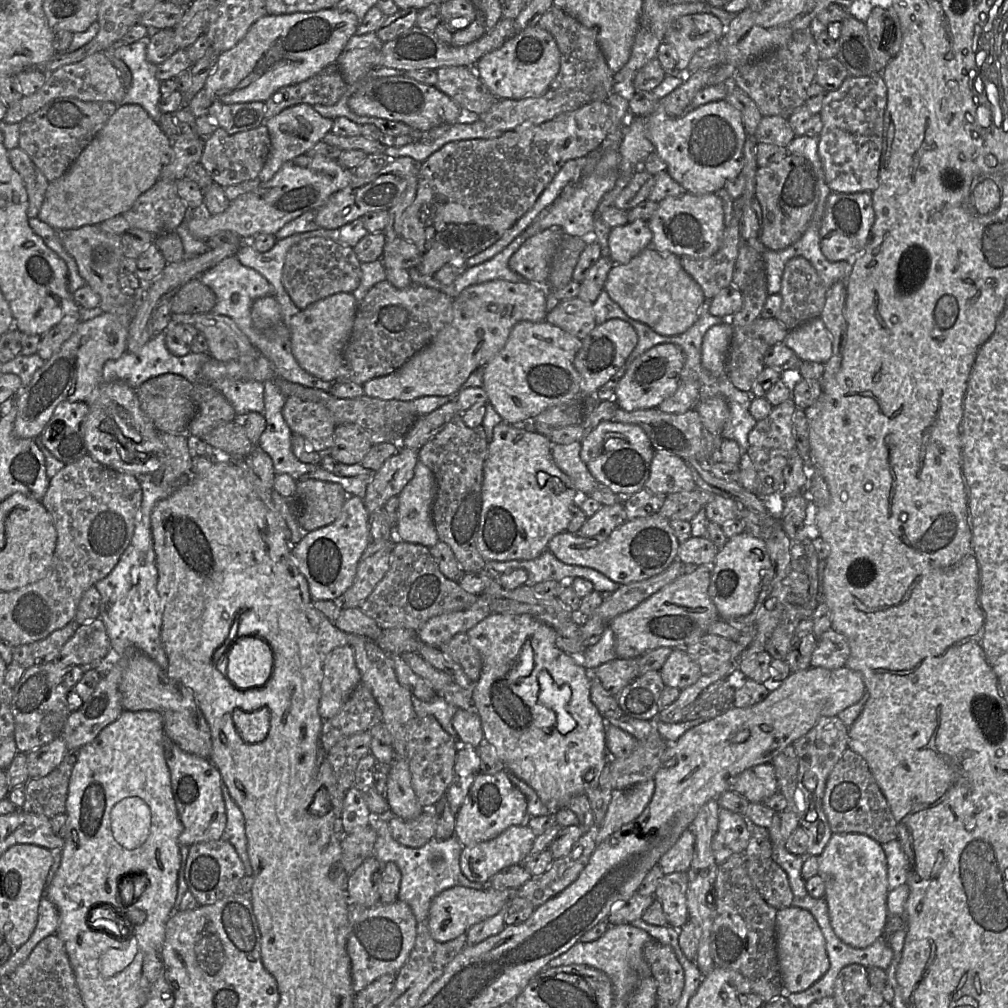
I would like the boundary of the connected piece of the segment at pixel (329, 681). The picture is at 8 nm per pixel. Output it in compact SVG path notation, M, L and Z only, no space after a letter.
M351 645L334 648L325 658L319 715L323 720L335 716L361 682Z

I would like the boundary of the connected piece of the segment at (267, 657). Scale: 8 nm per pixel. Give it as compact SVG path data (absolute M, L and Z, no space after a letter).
M241 637L226 654L226 676L241 687L259 685L268 678L272 664L272 650L264 639Z

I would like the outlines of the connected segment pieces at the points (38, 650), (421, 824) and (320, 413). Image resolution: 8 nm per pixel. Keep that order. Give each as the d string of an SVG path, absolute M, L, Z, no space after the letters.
M71 621L42 640L13 647L12 662L28 669L54 661L64 644L74 635L78 626L75 621Z
M424 809L413 820L404 820L393 815L388 822L394 840L409 848L420 848L435 836L436 817L432 809Z
M291 396L282 413L292 433L302 436L312 449L327 453L333 447L337 424L325 406Z

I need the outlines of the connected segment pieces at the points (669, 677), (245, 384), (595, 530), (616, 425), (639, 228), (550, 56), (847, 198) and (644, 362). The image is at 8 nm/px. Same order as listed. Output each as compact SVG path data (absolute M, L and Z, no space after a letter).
M684 648L672 650L660 670L665 686L685 689L696 683L702 675L699 665Z
M222 379L213 383L233 406L238 418L250 412L264 413L264 385L258 381Z
M623 501L613 505L602 505L592 517L587 518L575 534L580 537L607 535L627 520Z
M609 420L600 422L586 432L581 440L580 458L599 484L626 497L644 488L654 452L649 438L640 426Z
M636 220L611 229L608 237L609 257L614 264L626 264L651 246L652 232L648 221Z
M538 25L526 28L475 64L476 73L498 99L519 100L546 93L560 70L560 52L554 37Z
M832 192L826 200L825 213L820 227L820 246L823 255L831 262L852 261L864 250L875 220L870 192Z
M672 343L653 346L637 357L619 380L614 394L616 403L627 412L657 408L677 390L683 366L684 354L680 347Z

